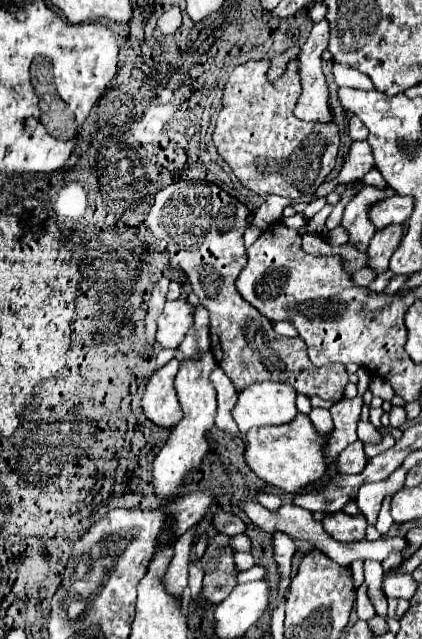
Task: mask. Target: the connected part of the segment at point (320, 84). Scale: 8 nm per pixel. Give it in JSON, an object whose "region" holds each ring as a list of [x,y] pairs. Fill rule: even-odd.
{"region":[[[320,20],[308,40],[302,44],[298,54],[300,76],[302,76],[302,96],[294,108],[300,120],[320,120],[328,122],[328,86],[322,74],[322,52],[328,50],[328,20]]]}

